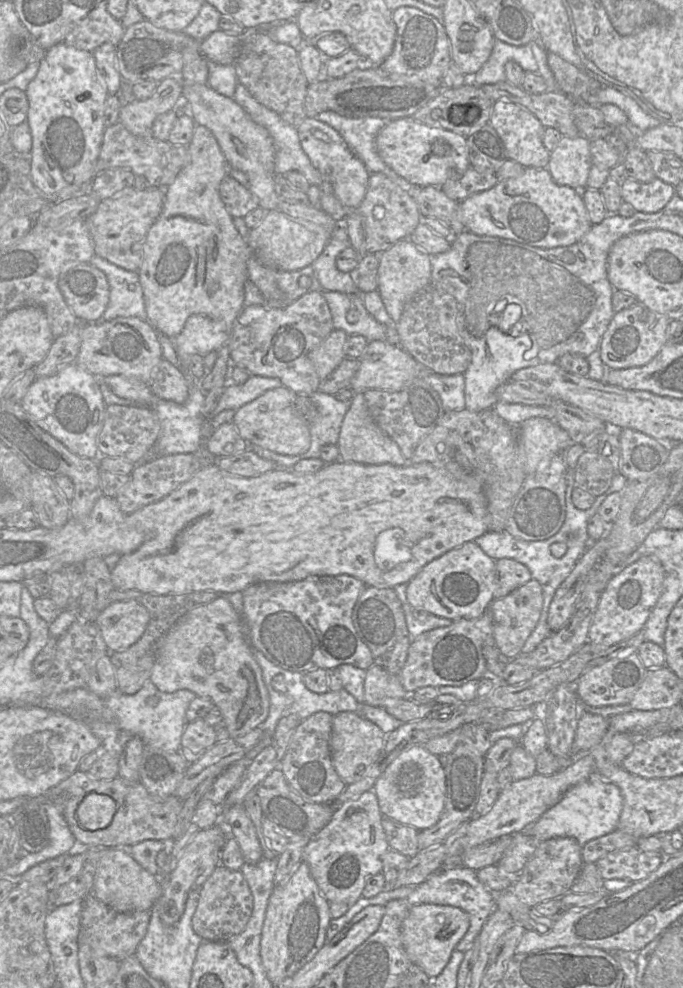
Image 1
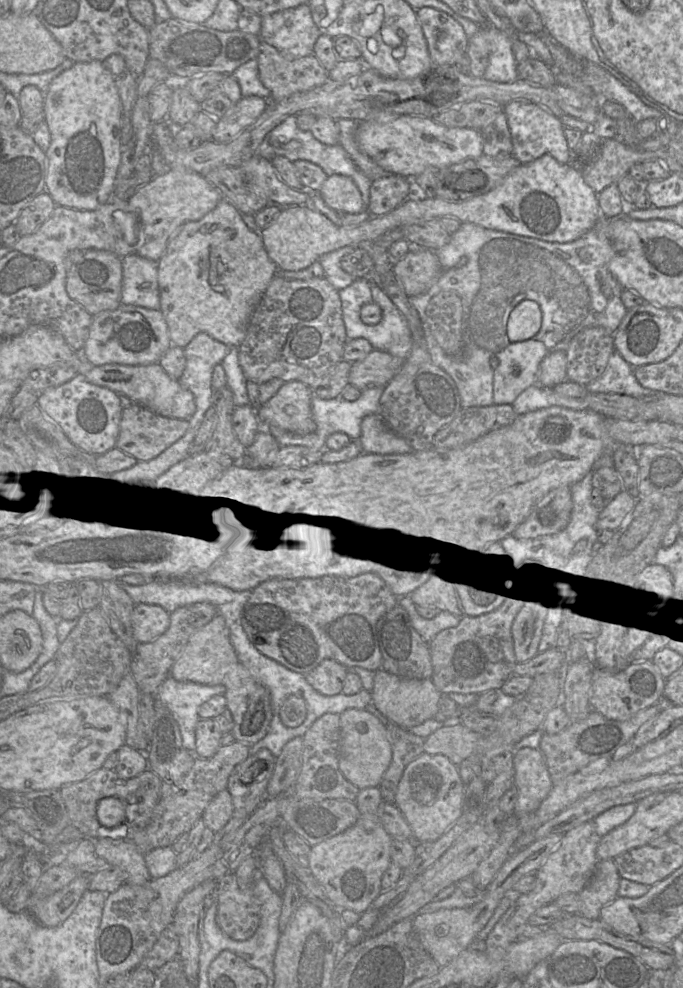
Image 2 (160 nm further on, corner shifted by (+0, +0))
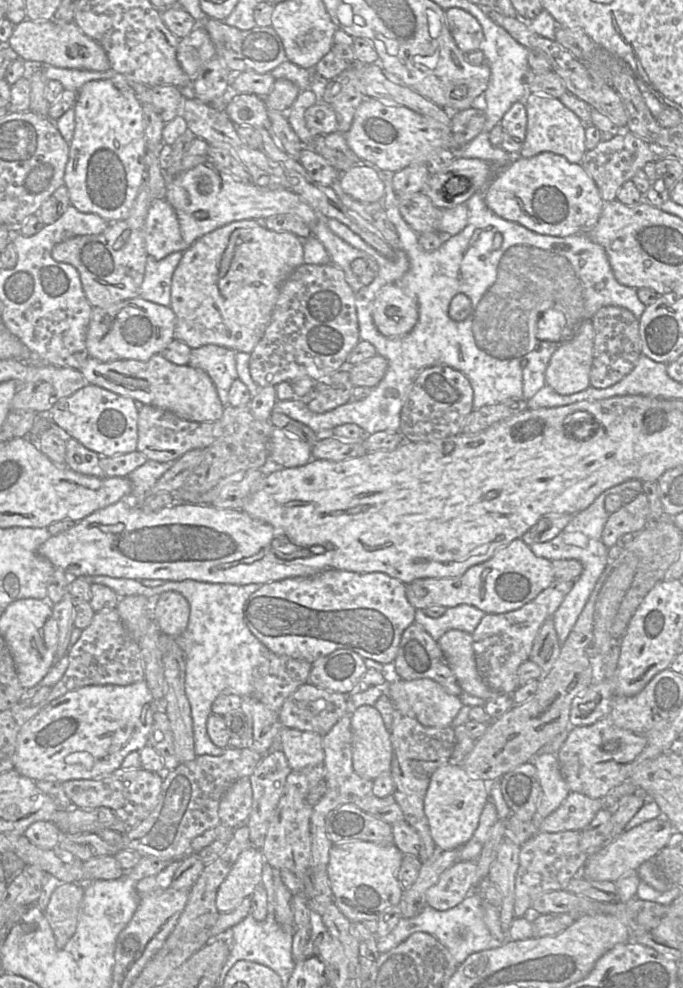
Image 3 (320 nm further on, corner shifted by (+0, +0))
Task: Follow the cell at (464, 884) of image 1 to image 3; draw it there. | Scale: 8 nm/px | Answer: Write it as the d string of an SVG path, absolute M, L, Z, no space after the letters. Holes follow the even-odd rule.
M475 893L468 895L457 906L446 911L425 906L412 918L402 917L385 936L376 937L377 949L380 953L385 953L397 947L413 933L426 933L444 945L453 956L456 965L459 965L472 953L501 947L504 943L491 935L484 922L482 901L481 894Z

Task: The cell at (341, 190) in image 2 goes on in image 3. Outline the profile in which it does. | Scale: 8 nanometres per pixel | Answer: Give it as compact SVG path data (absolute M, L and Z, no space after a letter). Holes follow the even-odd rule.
M353 166L341 173L337 184L345 194L365 203L381 201L385 193L385 183L378 172L367 166Z

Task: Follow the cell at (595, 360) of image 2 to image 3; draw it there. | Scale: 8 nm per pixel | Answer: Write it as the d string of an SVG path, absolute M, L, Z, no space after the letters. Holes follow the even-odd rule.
M619 306L602 307L591 318L595 338L593 361L590 370L590 386L607 388L619 382L635 367L641 353L639 318L628 309Z

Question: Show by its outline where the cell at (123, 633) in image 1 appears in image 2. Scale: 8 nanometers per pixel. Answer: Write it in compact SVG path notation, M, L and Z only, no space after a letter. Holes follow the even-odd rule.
M137 603L132 612L133 635L138 644L151 642L170 625L170 613L155 604Z

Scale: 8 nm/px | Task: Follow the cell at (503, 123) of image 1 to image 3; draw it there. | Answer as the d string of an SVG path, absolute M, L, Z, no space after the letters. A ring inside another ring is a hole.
M527 94L524 99L527 111L527 129L523 146L517 156L531 158L543 152L562 155L570 163L581 164L585 153L586 125L562 104L560 99L548 95Z

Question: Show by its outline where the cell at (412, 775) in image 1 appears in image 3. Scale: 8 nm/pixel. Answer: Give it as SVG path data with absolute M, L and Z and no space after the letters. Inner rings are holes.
M447 763L435 770L430 775L424 799L424 812L437 848L454 850L465 845L477 829L481 813L488 800L489 783L472 778L462 766Z

